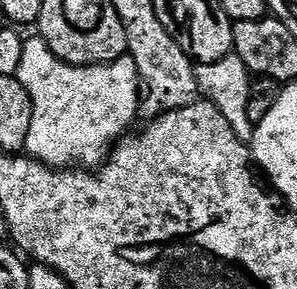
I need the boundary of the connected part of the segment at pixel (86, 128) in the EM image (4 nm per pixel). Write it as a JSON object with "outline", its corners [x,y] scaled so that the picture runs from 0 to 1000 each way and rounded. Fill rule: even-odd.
{"outline":[[[118,118],[111,131],[81,135],[71,173],[71,228],[61,242],[71,298],[111,353],[111,422],[98,422],[98,478],[88,536],[108,554],[135,554],[172,581],[239,588],[263,574],[279,588],[320,588],[357,557],[391,495],[414,481],[428,443],[475,388],[475,308],[461,215],[438,187],[394,201],[364,221],[313,228],[246,228],[165,173],[145,128]]]}

